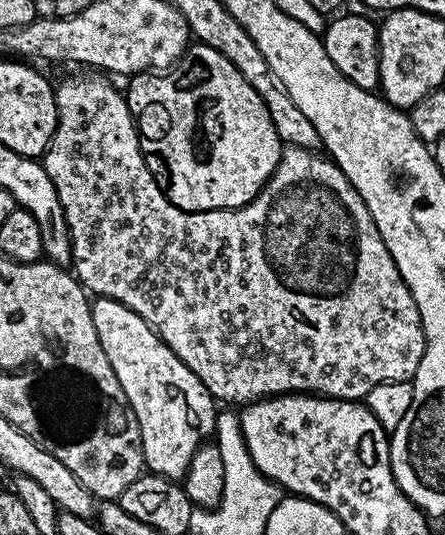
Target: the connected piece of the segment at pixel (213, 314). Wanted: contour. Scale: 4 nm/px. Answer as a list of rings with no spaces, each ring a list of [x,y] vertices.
[[[89,75],[93,76],[81,76],[78,80],[65,80],[61,85],[56,85],[57,129],[43,157],[45,170],[55,186],[55,194],[58,195],[69,227],[69,241],[73,251],[71,268],[82,288],[94,297],[123,302],[123,306],[135,310],[135,314],[139,314],[139,318],[143,318],[143,322],[155,330],[157,337],[186,364],[191,374],[201,379],[214,401],[226,400],[229,406],[244,406],[255,400],[291,392],[361,402],[371,390],[375,390],[375,386],[387,382],[412,381],[425,353],[425,332],[421,329],[421,315],[415,306],[415,298],[411,298],[411,290],[407,290],[391,254],[387,254],[387,246],[383,246],[383,238],[379,238],[379,230],[363,198],[359,198],[355,186],[351,186],[343,170],[339,170],[332,159],[326,158],[320,151],[286,147],[282,151],[279,166],[273,171],[273,177],[251,202],[241,208],[184,212],[168,200],[145,165],[137,127],[124,95],[119,88],[117,92],[111,81],[104,80],[109,79],[104,75]]]

